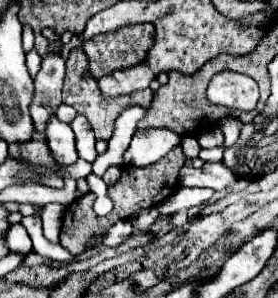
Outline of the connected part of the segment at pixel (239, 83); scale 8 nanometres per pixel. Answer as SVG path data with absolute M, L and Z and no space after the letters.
M219 73L213 77L207 97L215 105L225 105L241 111L251 111L257 105L259 99L259 87L257 83L241 73Z

